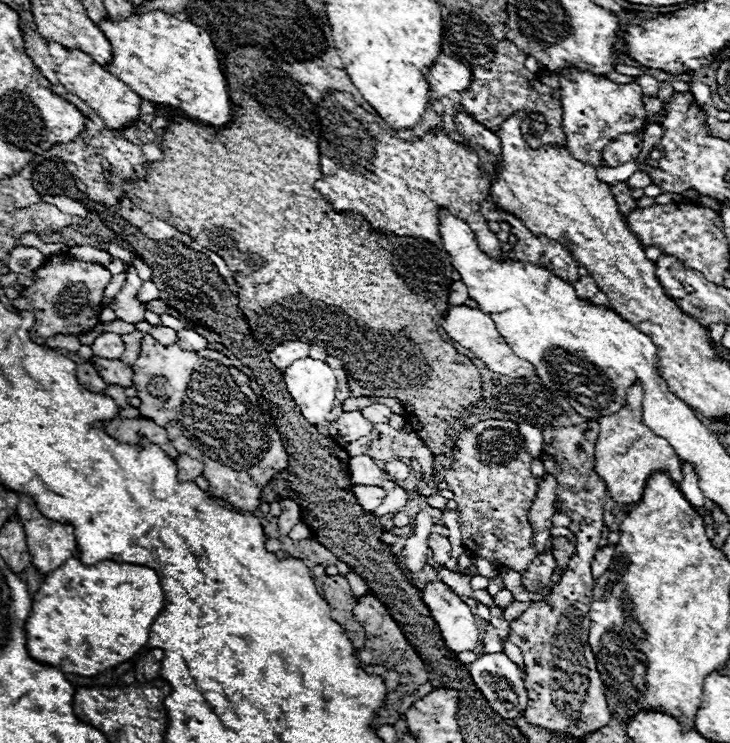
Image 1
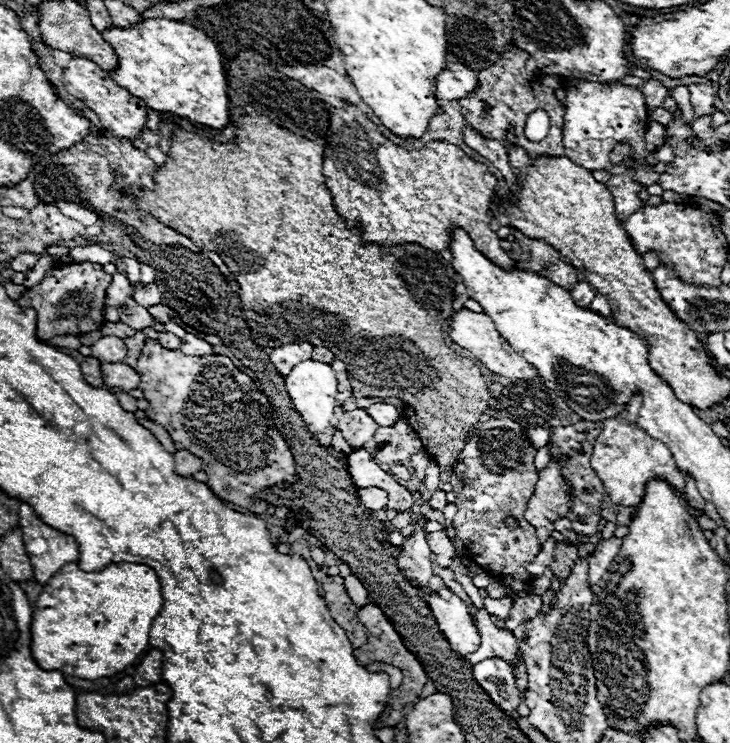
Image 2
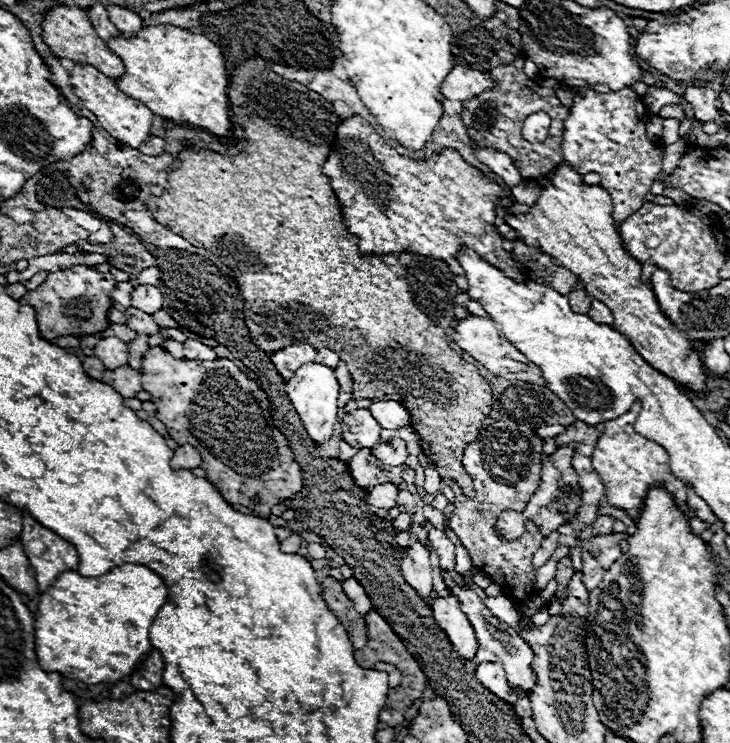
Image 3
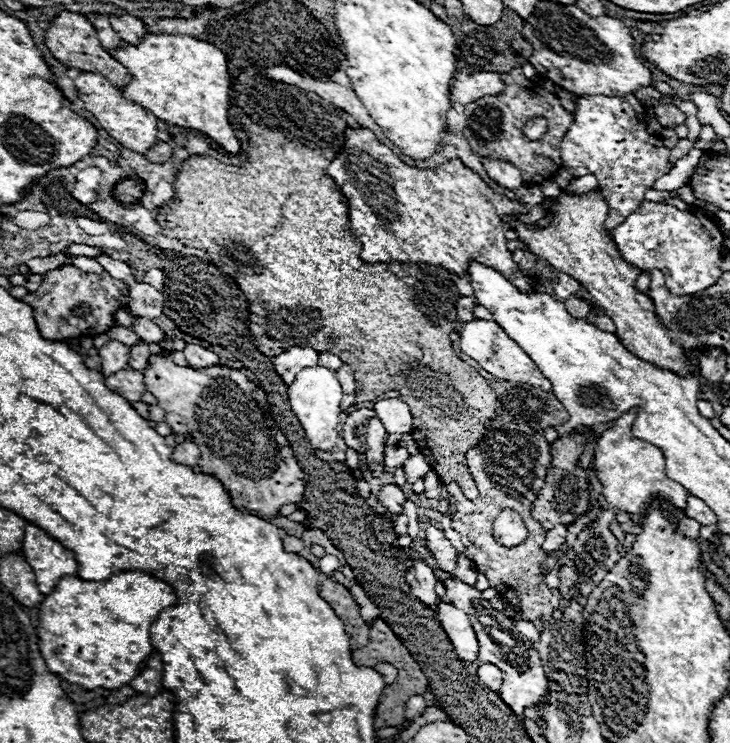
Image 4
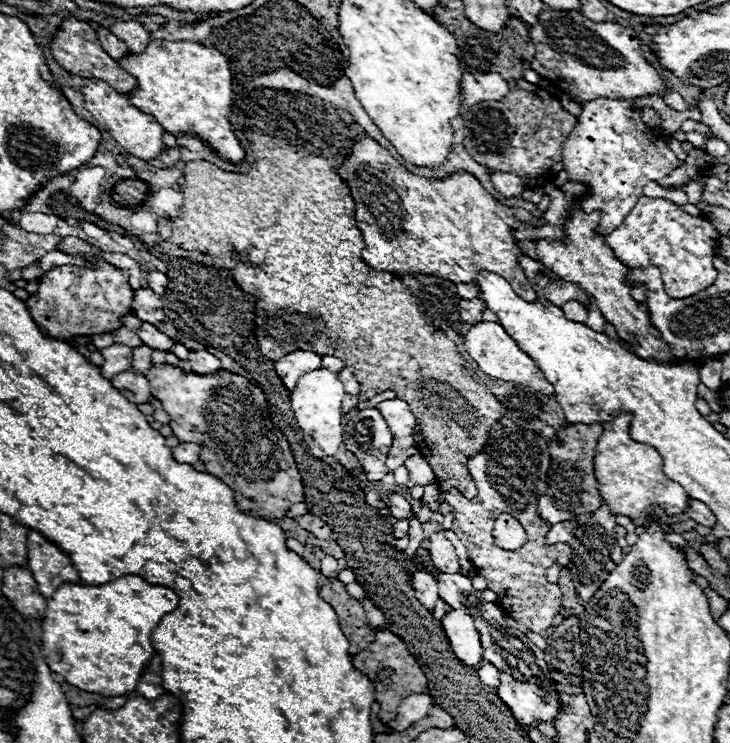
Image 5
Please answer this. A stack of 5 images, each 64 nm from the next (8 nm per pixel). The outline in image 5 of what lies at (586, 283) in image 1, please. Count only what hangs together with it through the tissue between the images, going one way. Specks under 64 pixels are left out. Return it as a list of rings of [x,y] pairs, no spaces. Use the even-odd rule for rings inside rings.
[[[576,300],[566,302],[566,304],[562,306],[562,310],[564,310],[566,318],[574,318],[576,322],[586,322],[586,318],[588,318],[588,310],[586,310],[580,302],[576,302]]]

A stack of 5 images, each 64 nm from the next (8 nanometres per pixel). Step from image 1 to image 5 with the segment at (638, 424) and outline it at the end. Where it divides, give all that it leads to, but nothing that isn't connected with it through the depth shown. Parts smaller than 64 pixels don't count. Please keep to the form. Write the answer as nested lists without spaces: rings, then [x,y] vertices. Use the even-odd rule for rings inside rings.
[[[620,414],[604,428],[598,440],[594,452],[594,470],[602,500],[610,506],[612,514],[624,514],[628,518],[640,518],[650,506],[666,510],[668,516],[684,512],[688,506],[686,490],[666,478],[666,474],[662,472],[662,456],[656,448],[642,442],[634,442],[630,438],[630,422],[632,414]]]

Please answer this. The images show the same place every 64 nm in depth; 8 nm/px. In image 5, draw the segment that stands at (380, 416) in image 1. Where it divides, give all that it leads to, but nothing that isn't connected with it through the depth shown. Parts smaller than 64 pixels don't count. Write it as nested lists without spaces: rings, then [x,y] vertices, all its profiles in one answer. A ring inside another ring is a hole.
[[[384,400],[376,408],[386,418],[386,424],[396,436],[412,436],[416,432],[416,418],[404,400]]]

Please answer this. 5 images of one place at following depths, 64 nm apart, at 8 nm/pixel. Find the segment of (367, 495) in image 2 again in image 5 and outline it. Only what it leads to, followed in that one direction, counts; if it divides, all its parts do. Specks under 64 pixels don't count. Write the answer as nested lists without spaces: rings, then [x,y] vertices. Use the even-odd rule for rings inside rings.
[[[392,490],[390,494],[388,494],[388,510],[390,510],[390,514],[394,516],[394,518],[410,518],[412,516],[412,510],[410,510],[410,504],[408,504],[408,500],[400,494],[400,492],[396,492],[396,490]]]

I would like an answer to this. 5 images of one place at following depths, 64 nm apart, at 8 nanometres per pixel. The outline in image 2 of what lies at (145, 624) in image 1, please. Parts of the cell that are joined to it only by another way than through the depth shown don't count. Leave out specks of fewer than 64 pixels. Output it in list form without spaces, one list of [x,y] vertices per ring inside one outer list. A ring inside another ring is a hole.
[[[68,562],[48,580],[36,600],[30,624],[32,658],[44,670],[60,670],[62,674],[86,680],[122,672],[148,648],[148,632],[162,604],[160,580],[156,572],[144,564],[108,564],[100,572],[84,572],[78,562]]]

